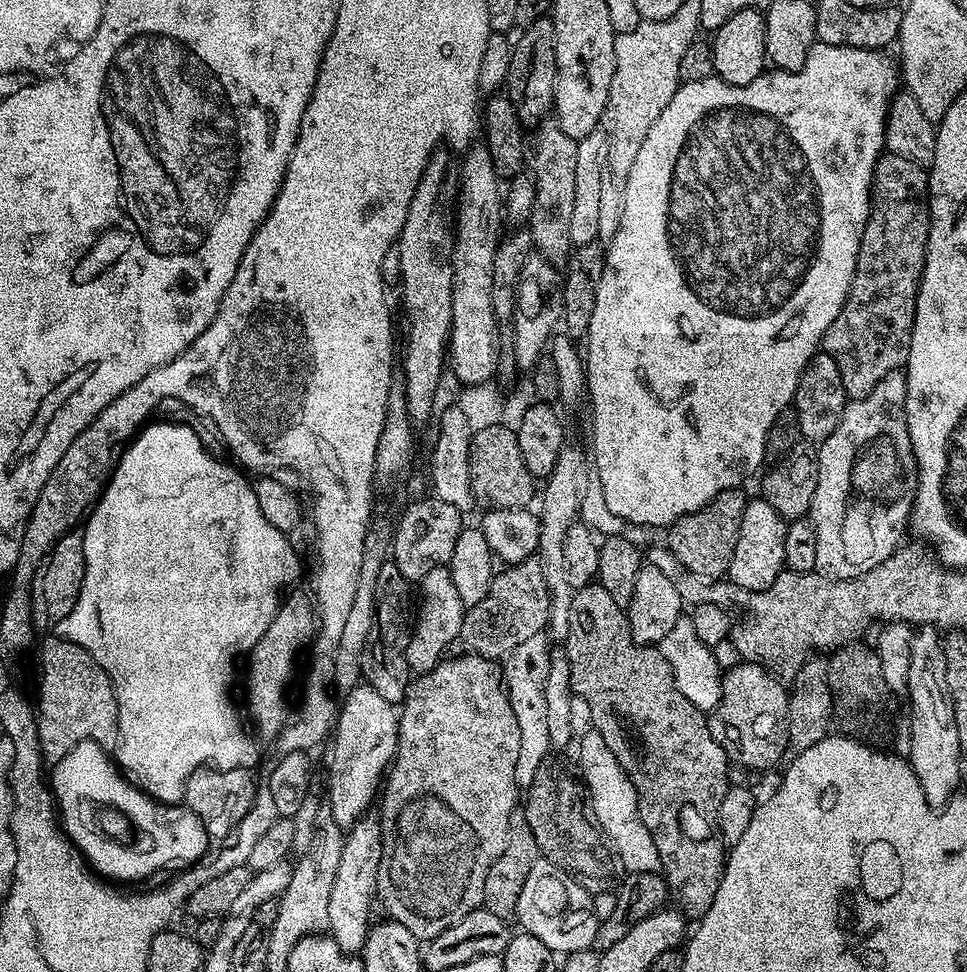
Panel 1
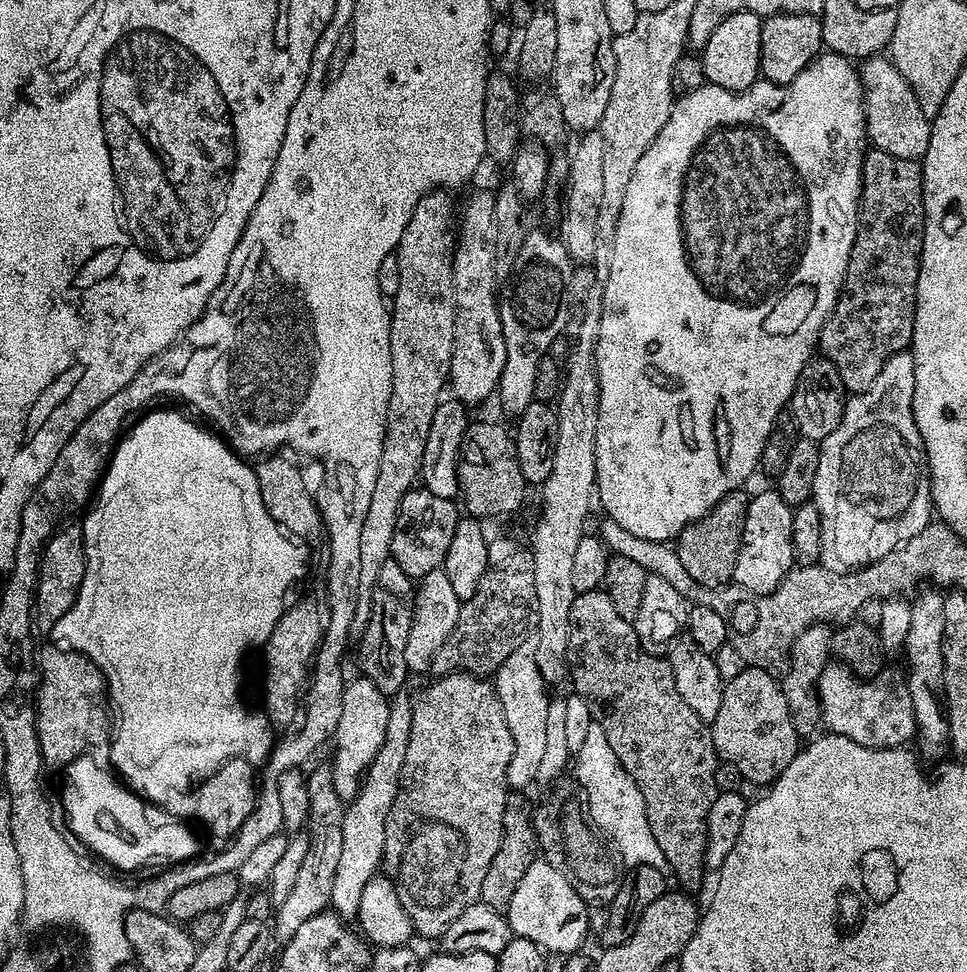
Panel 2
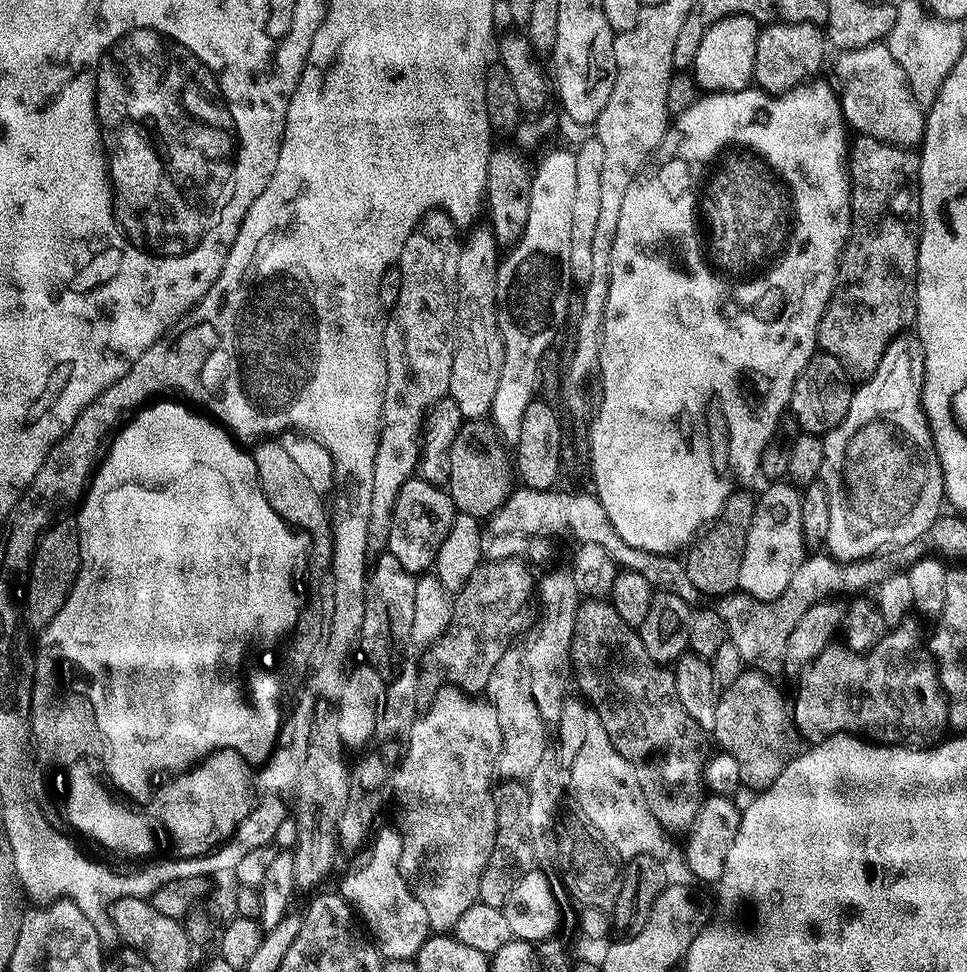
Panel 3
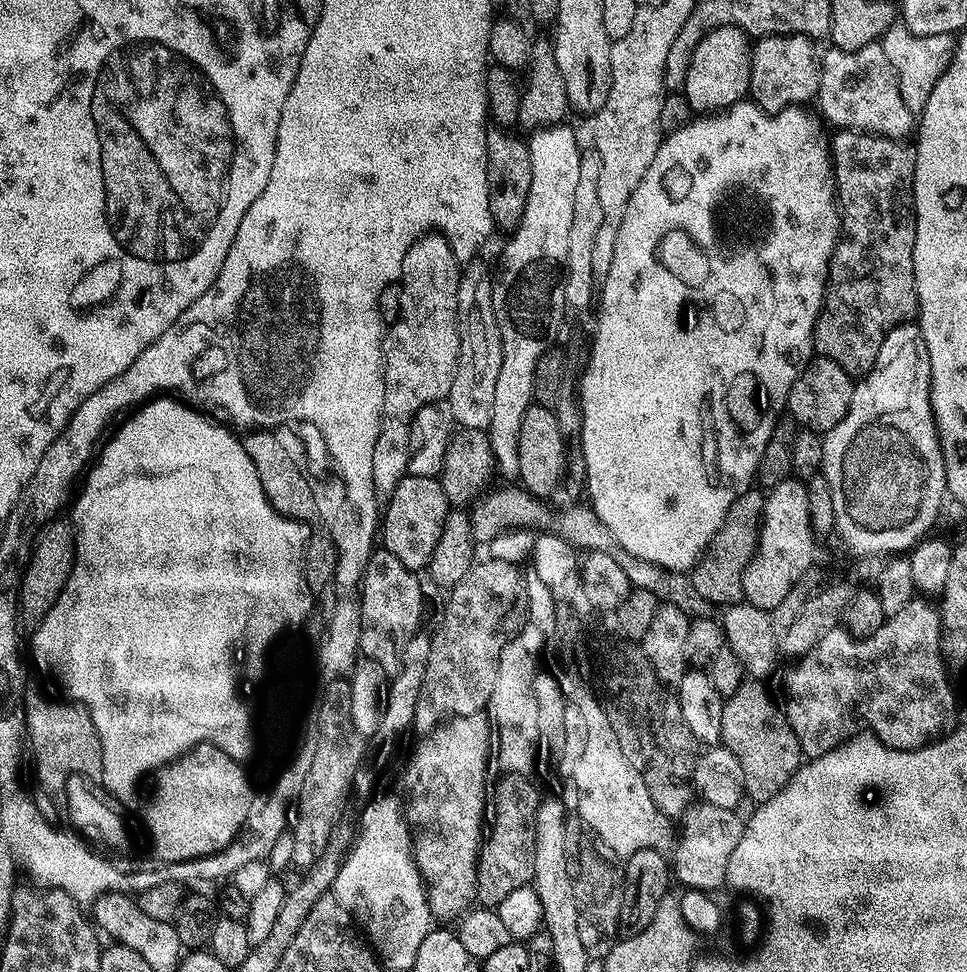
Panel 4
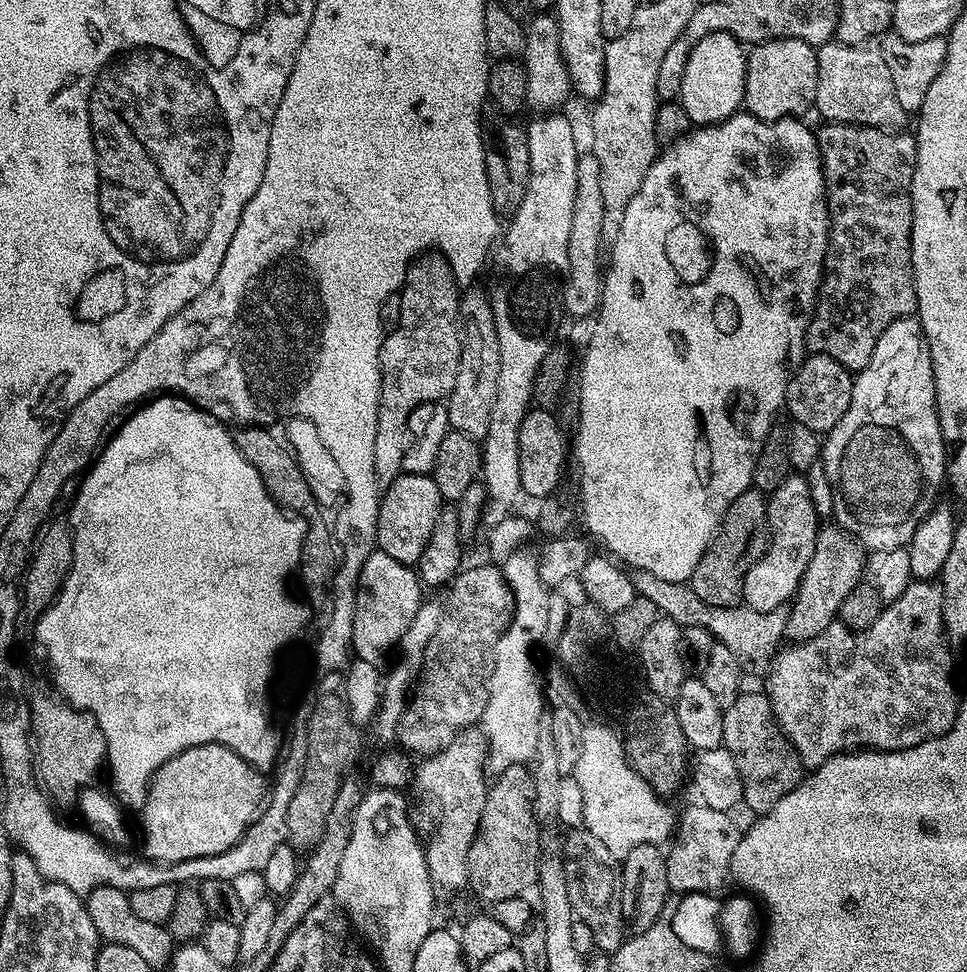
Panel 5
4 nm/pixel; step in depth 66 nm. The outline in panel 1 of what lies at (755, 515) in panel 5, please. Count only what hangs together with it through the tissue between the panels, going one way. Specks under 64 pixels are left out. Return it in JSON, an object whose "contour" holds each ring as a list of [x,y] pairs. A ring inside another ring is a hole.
{"contour":[[[743,487],[726,490],[706,506],[678,518],[670,525],[666,547],[678,558],[678,562],[697,574],[711,578],[727,577],[730,558],[734,558],[734,545],[738,542],[738,530],[742,526],[742,514],[750,499],[749,493],[744,491]]]}

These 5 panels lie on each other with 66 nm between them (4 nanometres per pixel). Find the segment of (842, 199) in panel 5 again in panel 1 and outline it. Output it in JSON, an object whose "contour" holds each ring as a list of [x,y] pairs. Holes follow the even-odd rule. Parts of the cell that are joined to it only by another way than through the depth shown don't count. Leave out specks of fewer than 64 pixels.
{"contour":[[[885,151],[874,170],[872,210],[860,239],[856,273],[844,308],[830,322],[822,341],[823,352],[838,362],[842,386],[851,399],[870,394],[886,374],[907,365],[929,223],[925,165]]]}

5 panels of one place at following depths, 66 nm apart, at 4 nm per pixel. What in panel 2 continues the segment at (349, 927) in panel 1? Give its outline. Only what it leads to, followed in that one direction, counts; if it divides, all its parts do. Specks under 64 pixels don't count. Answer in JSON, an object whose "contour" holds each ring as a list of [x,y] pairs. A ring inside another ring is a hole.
{"contour":[[[401,690],[391,697],[388,701],[388,721],[386,722],[386,738],[382,742],[382,750],[378,750],[378,754],[374,754],[374,762],[370,762],[370,766],[364,771],[364,777],[360,779],[360,791],[347,801],[344,809],[344,817],[342,818],[342,854],[338,857],[338,870],[334,873],[334,890],[332,891],[331,911],[337,912],[345,920],[355,919],[360,915],[360,903],[362,902],[362,890],[366,890],[366,882],[370,882],[381,871],[384,863],[384,847],[386,846],[386,818],[390,818],[390,806],[394,806],[394,798],[400,789],[400,775],[402,774],[402,766],[406,762],[406,750],[410,750],[410,722],[412,721],[412,705],[413,697],[407,696],[407,691]]]}

